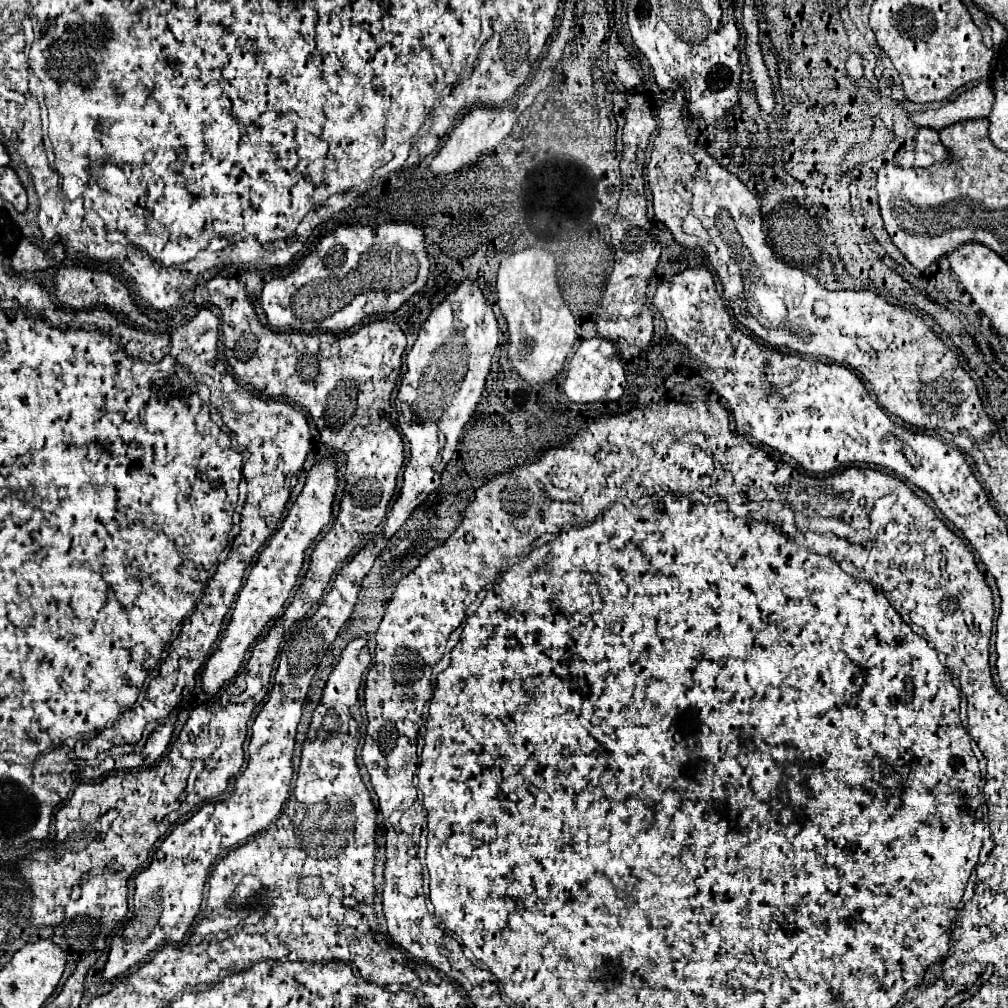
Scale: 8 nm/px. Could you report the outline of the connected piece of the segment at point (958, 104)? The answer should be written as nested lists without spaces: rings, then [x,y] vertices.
[[[980,80],[978,84],[962,92],[954,102],[946,102],[938,110],[928,110],[928,114],[914,112],[910,114],[910,120],[918,126],[942,130],[944,126],[950,126],[960,120],[986,118],[990,112],[992,112],[992,86],[990,80]]]

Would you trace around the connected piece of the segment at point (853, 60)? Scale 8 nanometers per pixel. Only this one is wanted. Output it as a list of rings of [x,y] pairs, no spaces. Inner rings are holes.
[[[853,53],[846,61],[846,74],[854,80],[859,80],[863,76],[863,65],[860,54]]]

